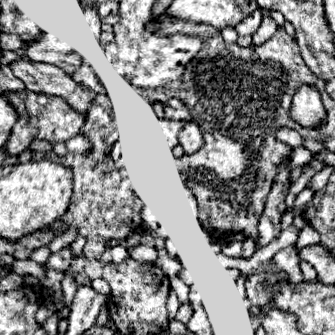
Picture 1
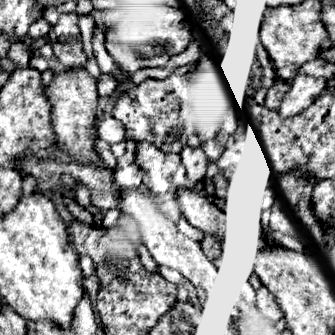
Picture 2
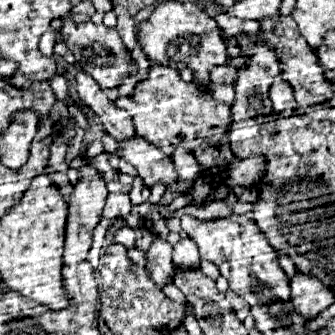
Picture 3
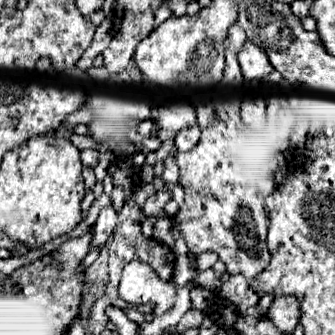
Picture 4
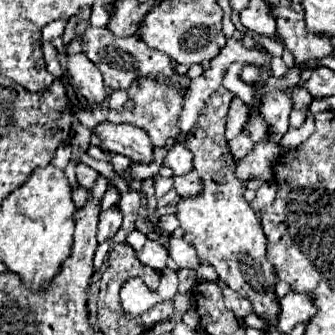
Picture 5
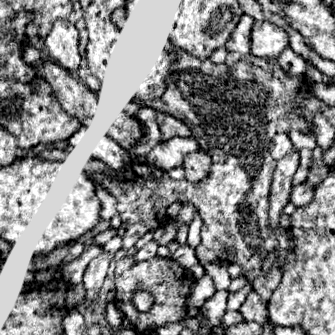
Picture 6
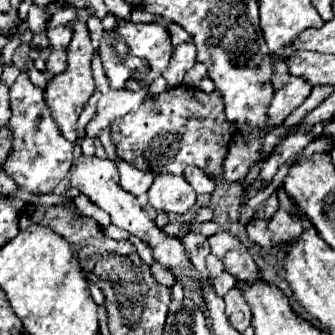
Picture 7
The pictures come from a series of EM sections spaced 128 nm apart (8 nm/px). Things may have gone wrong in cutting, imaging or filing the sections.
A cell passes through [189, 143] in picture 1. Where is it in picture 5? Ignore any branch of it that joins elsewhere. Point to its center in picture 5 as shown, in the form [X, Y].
[190, 185]

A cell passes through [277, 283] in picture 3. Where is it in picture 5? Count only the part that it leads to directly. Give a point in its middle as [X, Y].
[220, 224]

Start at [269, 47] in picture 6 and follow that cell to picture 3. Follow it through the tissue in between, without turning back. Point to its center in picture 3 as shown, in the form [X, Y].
[264, 4]

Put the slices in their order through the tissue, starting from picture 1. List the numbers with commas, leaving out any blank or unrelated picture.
1, 6, 4, 5, 3, 2, 7

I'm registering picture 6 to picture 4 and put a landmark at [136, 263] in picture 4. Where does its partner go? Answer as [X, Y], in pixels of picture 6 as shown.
[140, 282]

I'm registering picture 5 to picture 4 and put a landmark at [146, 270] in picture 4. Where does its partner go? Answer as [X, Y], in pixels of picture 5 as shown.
[144, 285]

